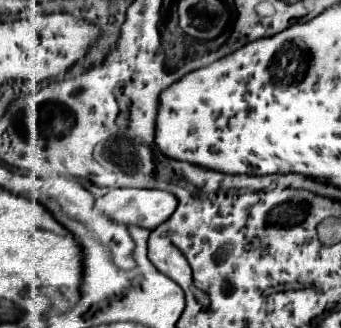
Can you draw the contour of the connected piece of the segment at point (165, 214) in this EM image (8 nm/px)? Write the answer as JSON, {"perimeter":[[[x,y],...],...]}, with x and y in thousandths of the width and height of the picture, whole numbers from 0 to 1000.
{"perimeter":[[[331,576],[279,619],[279,637],[355,686],[402,686],[449,704],[490,674],[519,631],[513,595],[466,576]]]}

